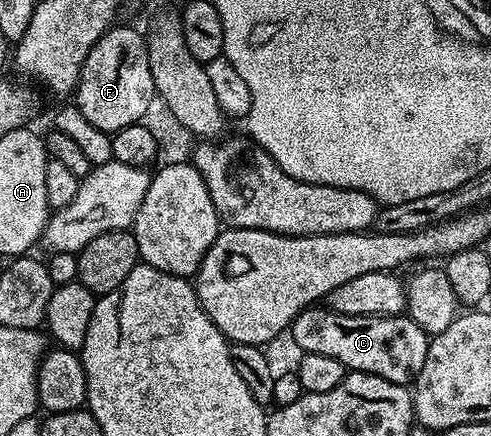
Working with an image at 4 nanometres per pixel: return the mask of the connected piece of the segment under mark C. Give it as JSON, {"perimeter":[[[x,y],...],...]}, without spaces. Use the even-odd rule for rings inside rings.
{"perimeter":[[[310,308],[303,310],[301,315],[293,321],[291,335],[298,351],[319,356],[331,356],[331,360],[339,360],[346,371],[358,370],[364,374],[374,374],[388,382],[400,386],[412,383],[415,375],[421,371],[423,360],[429,351],[430,335],[426,334],[419,324],[415,324],[408,316],[351,316],[350,314],[336,314],[331,309]]]}

